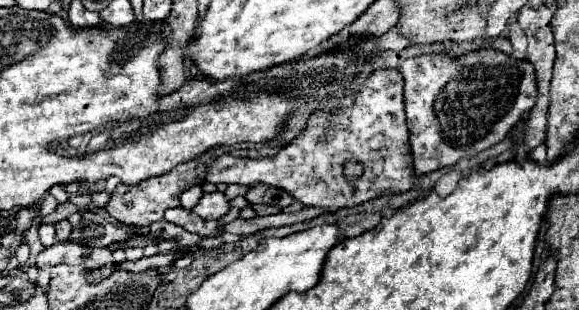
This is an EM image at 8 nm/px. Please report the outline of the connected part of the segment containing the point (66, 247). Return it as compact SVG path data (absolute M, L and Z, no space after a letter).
M55 242L37 256L37 268L45 270L57 264L81 264L91 254L91 248L77 242Z

